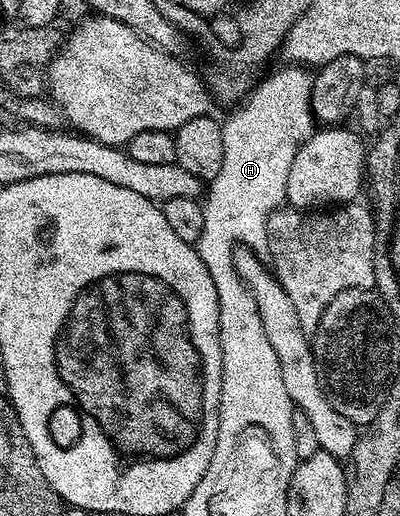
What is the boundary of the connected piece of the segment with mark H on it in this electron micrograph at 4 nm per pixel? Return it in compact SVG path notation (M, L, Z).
M288 64L287 69L279 69L276 73L271 73L259 86L252 88L238 102L237 107L227 118L222 118L221 124L223 127L223 162L221 163L221 171L217 171L217 175L209 183L209 188L206 190L205 198L202 202L203 214L205 215L205 231L201 231L201 239L198 243L199 258L205 263L205 267L209 267L209 275L213 275L213 287L217 287L217 303L219 304L219 338L221 339L221 399L219 400L219 430L217 431L217 447L213 451L213 459L211 465L213 471L207 471L206 480L212 481L215 477L215 472L223 465L223 457L227 456L227 448L231 446L231 436L240 428L247 426L248 423L257 423L264 425L267 431L271 433L271 437L275 443L275 449L280 455L293 455L297 458L297 447L295 446L295 417L293 416L293 406L289 395L285 391L285 382L281 379L281 363L277 363L277 355L273 351L273 347L269 344L269 338L265 335L265 327L261 327L261 315L257 311L257 303L253 303L253 295L247 290L237 271L235 270L235 262L233 254L236 252L237 244L235 241L240 241L238 244L243 247L255 247L255 244L266 242L267 240L267 220L273 209L280 208L287 200L287 176L289 175L289 167L293 163L293 155L297 155L299 146L311 136L316 128L317 121L312 116L311 112L311 82L312 74L306 68Z

